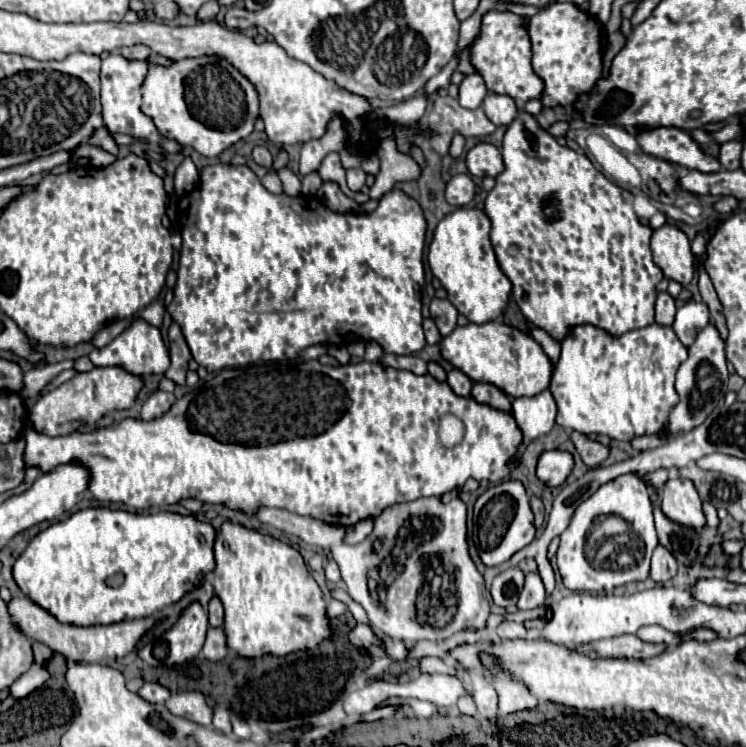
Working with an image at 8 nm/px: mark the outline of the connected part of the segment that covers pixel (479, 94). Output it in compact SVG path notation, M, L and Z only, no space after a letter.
M469 74L463 78L459 86L459 104L469 110L477 110L483 98L489 94L483 78L479 74Z

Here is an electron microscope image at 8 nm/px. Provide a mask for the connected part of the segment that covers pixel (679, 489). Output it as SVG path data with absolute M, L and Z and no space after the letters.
M671 478L665 482L661 492L661 508L667 518L681 522L683 526L705 526L705 516L701 510L701 498L695 486L683 478Z

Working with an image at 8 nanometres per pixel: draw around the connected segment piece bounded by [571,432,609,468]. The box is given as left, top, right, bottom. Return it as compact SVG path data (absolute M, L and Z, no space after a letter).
M573 432L573 434L571 434L571 440L573 440L573 444L575 444L575 448L577 448L579 456L581 456L581 460L583 460L589 468L599 466L599 464L601 464L603 460L607 460L607 456L609 456L609 448L607 448L607 446L603 446L603 444L599 444L599 442L593 442L593 440L587 440L583 434Z

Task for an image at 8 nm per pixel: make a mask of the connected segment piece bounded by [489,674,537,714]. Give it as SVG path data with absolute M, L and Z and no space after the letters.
M493 674L489 678L499 694L499 712L513 714L519 710L533 710L537 706L537 698L521 686L521 682L513 682L513 678L505 678L505 674Z

